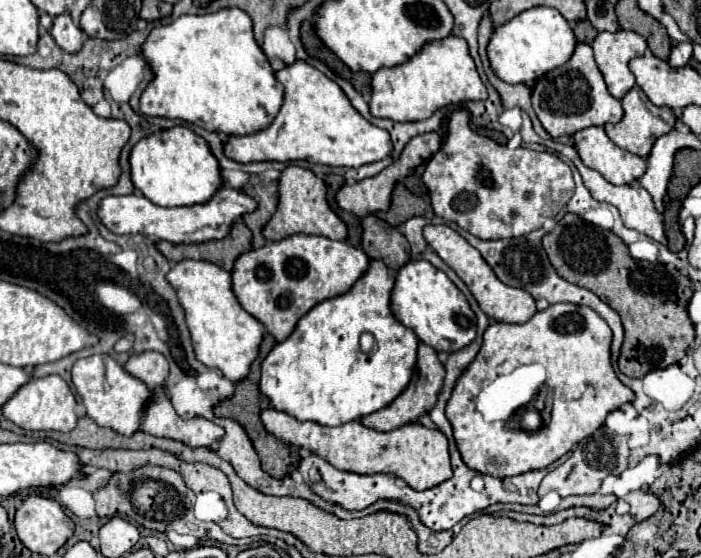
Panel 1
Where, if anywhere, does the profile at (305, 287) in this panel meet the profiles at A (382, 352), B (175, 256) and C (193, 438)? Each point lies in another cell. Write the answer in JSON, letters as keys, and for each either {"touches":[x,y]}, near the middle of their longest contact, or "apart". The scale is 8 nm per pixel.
{"A":{"touches":[321,302]},"B":{"touches":[238,257]},"C":"apart"}

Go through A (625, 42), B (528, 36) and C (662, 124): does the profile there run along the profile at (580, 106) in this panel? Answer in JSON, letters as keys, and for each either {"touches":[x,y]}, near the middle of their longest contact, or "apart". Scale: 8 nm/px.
{"A":{"touches":[602,75]},"B":{"touches":[557,66]},"C":{"touches":[621,118]}}

